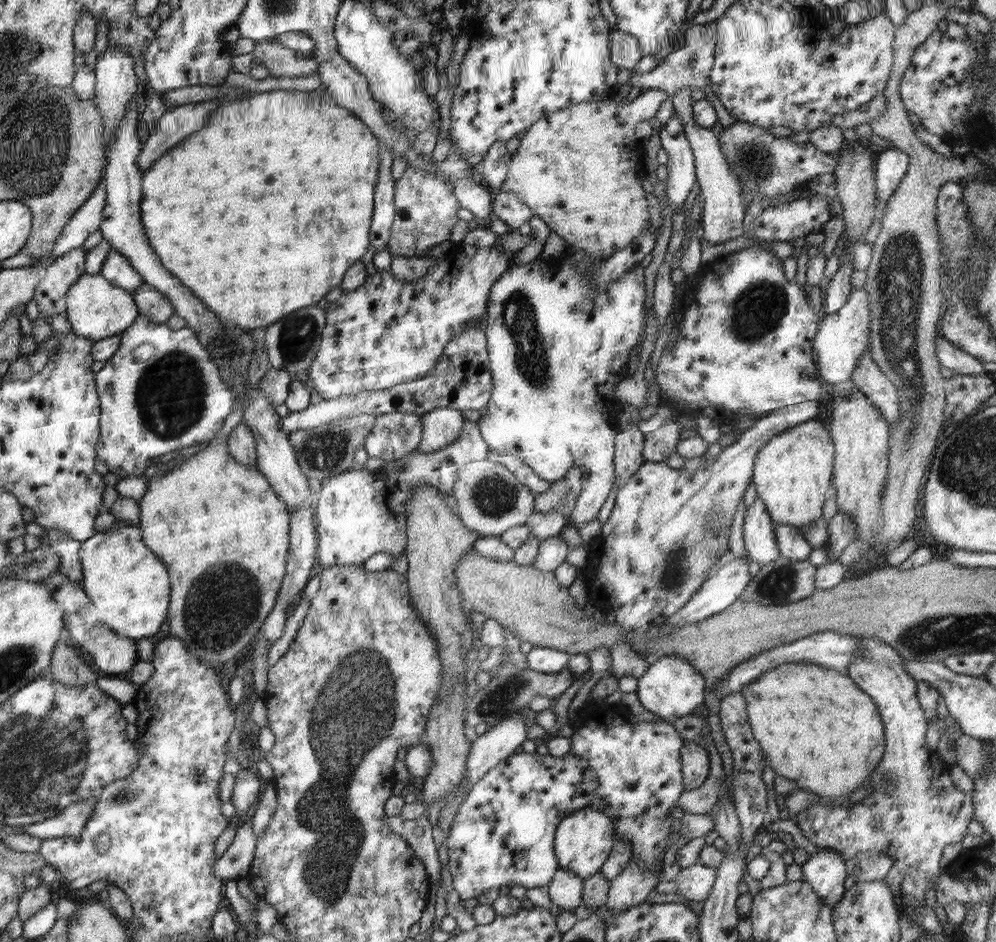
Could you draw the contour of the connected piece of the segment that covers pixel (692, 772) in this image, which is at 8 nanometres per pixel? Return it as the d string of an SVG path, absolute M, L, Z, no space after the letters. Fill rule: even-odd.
M686 740L680 756L682 757L685 790L698 788L709 773L710 756L708 751L704 749L704 745Z

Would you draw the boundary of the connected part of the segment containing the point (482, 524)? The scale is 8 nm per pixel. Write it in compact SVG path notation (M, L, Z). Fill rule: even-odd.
M489 458L469 462L460 468L450 498L453 500L456 516L459 516L464 528L481 534L480 538L499 537L510 528L525 526L530 515L534 514L535 494L522 481L518 481L501 462Z

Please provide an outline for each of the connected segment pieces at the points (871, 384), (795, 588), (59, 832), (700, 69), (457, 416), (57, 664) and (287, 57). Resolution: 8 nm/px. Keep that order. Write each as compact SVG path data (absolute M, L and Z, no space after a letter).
M867 350L859 360L859 365L851 376L855 388L862 391L868 400L889 422L897 422L901 417L896 387L885 377L881 368L872 360Z
M782 556L758 567L760 571L740 595L741 601L788 604L808 598L816 589L817 566L790 561Z
M95 793L87 799L63 808L58 815L51 819L44 819L42 822L14 828L14 830L18 834L24 832L42 840L79 837L83 828L87 826L87 820L91 818L93 810L95 810L96 799Z
M692 24L684 36L685 44L674 50L656 68L646 74L635 74L630 78L631 88L640 88L641 91L657 88L672 95L687 86L692 90L706 90L709 85L708 76L714 65L714 53L717 40L716 26L712 24Z
M435 408L421 415L423 435L417 446L421 451L436 452L455 442L463 432L464 416L459 409Z
M62 639L56 643L51 656L50 675L67 685L86 686L95 684L100 672L90 670L89 663L78 655L75 646Z
M275 40L255 42L253 56L270 72L271 77L296 78L312 76L319 71L319 62L298 56L294 49Z

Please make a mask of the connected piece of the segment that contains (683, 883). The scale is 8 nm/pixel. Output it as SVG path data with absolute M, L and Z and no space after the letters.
M699 862L687 868L681 868L674 880L679 890L678 894L690 900L696 900L696 902L705 901L714 886L716 871L717 869Z

